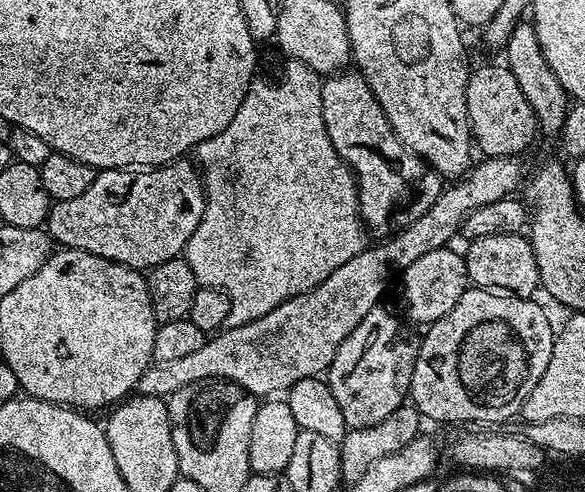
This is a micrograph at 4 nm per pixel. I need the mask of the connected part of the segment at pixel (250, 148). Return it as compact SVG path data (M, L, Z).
M290 60L281 81L268 85L261 79L249 84L243 103L219 135L195 150L195 161L205 187L205 214L187 239L183 259L195 271L198 286L221 289L231 303L225 324L251 323L279 303L311 291L335 267L367 248L367 230L357 202L357 179L341 160L325 130L321 114L322 78L303 63Z

